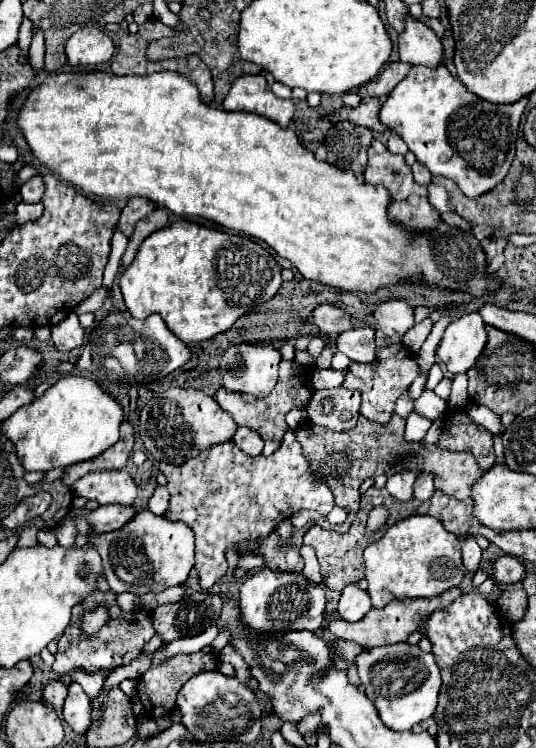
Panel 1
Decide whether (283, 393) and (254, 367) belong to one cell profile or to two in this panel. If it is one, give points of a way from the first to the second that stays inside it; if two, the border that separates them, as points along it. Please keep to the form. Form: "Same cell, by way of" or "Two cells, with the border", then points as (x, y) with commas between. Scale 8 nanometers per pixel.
Two cells, with the border (222, 386), (227, 388), (227, 391), (249, 394), (256, 398), (267, 397), (277, 384), (278, 368), (280, 368), (280, 362), (282, 361)

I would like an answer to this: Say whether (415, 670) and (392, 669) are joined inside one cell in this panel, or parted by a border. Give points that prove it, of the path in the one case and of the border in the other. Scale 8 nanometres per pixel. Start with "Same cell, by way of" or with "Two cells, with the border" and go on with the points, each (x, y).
Same cell, by way of (404, 672)

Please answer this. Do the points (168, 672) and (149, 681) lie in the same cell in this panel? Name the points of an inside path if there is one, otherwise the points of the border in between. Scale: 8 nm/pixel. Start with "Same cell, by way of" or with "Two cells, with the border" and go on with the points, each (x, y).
Same cell, by way of (158, 676)

